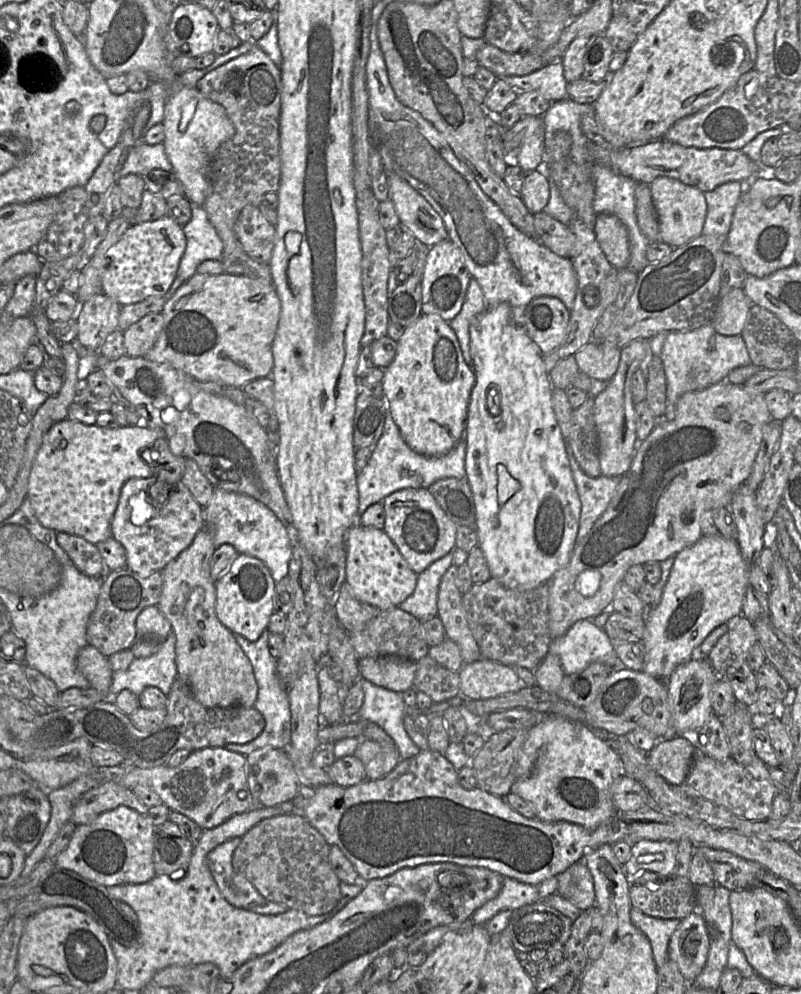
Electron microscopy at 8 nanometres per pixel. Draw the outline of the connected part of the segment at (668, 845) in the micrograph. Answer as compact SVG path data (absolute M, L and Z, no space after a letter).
M640 840L632 844L628 861L622 865L626 875L652 871L665 876L675 874L678 842Z

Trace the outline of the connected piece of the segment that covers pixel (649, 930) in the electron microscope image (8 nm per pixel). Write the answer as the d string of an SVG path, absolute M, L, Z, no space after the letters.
M634 907L630 910L630 919L649 939L656 967L660 968L668 959L669 940L681 920L652 917Z

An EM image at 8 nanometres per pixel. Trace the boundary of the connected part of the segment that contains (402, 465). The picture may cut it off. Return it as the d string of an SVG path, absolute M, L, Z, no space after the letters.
M386 404L382 434L377 441L366 467L357 474L358 515L372 504L380 503L389 494L405 488L428 488L443 478L466 479L466 441L463 437L445 455L425 456L414 452L403 440Z

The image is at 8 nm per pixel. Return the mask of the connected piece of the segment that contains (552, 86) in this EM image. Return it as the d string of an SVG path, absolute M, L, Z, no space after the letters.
M554 61L549 65L542 67L534 72L523 76L504 76L502 78L506 83L519 93L537 91L549 102L564 100L567 96L567 82L564 77L564 67L561 61Z

